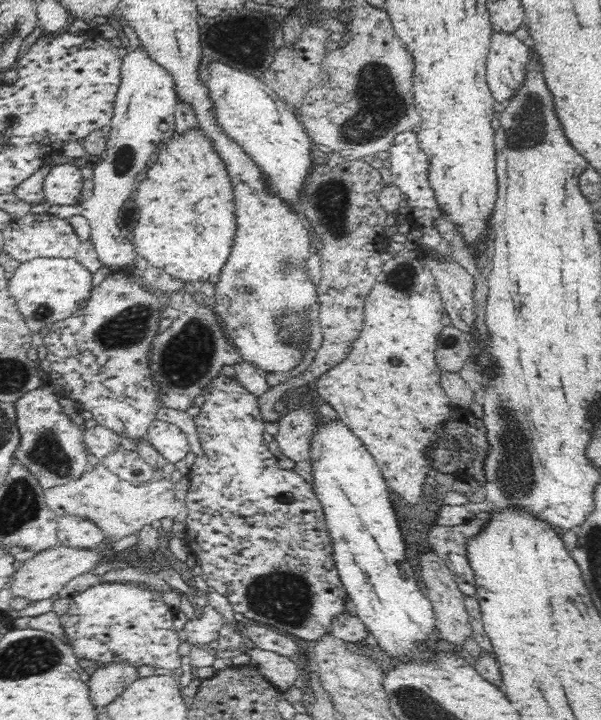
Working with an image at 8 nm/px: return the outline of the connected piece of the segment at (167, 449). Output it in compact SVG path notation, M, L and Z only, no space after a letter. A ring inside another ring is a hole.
M154 419L145 436L148 442L168 461L177 463L190 452L187 436L178 426Z

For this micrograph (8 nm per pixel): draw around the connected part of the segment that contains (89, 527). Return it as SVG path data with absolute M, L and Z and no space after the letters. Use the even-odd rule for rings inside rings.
M64 516L59 518L57 537L60 544L72 548L96 548L106 538L106 533L94 526L92 520Z

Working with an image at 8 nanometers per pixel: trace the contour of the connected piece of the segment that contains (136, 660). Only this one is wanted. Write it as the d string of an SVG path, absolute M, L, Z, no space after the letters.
M115 579L112 582L98 583L71 597L67 609L61 613L60 620L66 642L78 656L77 659L85 658L103 663L129 662L136 667L147 664L168 670L182 668L185 660L178 655L181 640L174 629L174 610L166 604L162 596L162 592L155 590L147 582Z

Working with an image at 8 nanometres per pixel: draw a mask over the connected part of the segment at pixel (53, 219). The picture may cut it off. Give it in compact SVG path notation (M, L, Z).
M35 209L19 220L12 221L1 233L4 240L3 251L20 262L28 262L34 258L72 258L76 256L82 241L68 219L62 219L41 209Z

